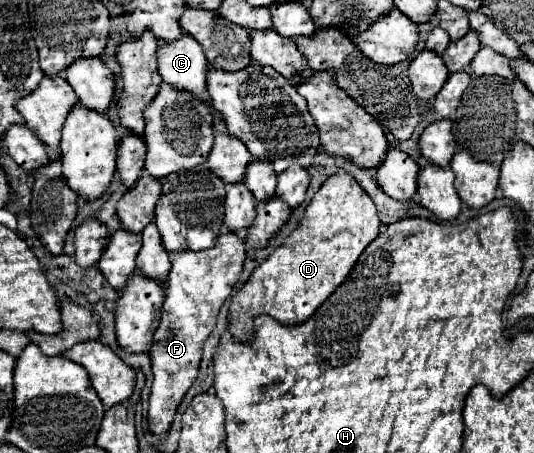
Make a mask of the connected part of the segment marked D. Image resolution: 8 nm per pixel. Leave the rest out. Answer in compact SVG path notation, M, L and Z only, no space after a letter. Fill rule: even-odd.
M338 170L336 174L328 176L320 190L314 194L310 204L304 210L304 218L298 222L298 226L286 236L284 244L274 248L270 256L256 266L256 270L250 274L250 278L242 284L242 288L236 292L230 304L230 332L236 340L246 342L252 332L252 320L260 314L270 314L272 318L280 320L282 324L300 324L304 322L316 308L328 298L332 290L344 280L344 276L350 274L352 266L356 264L358 256L364 252L364 248L380 234L380 218L376 204L372 198L360 188L360 184L354 180L352 174L346 170Z

